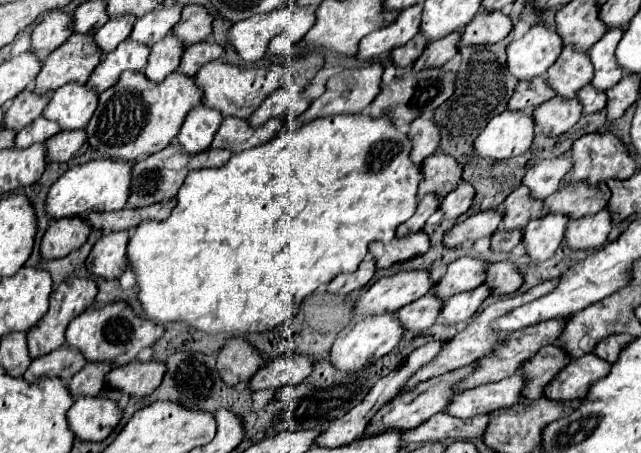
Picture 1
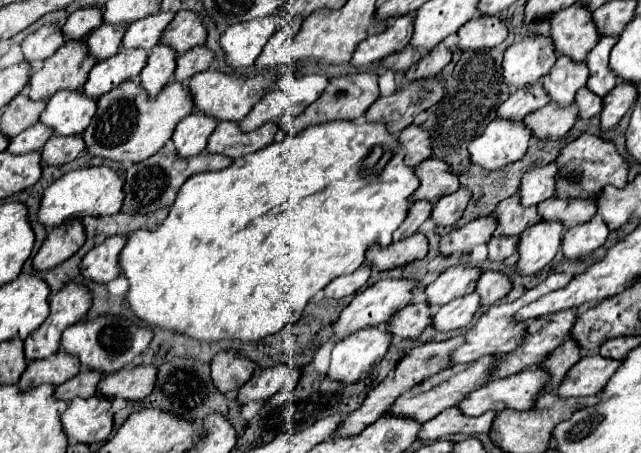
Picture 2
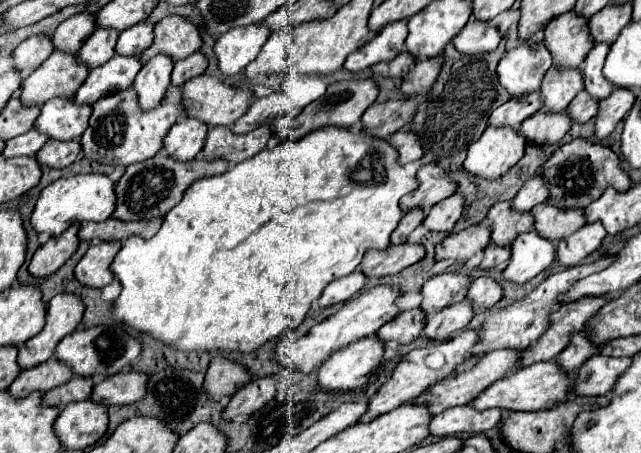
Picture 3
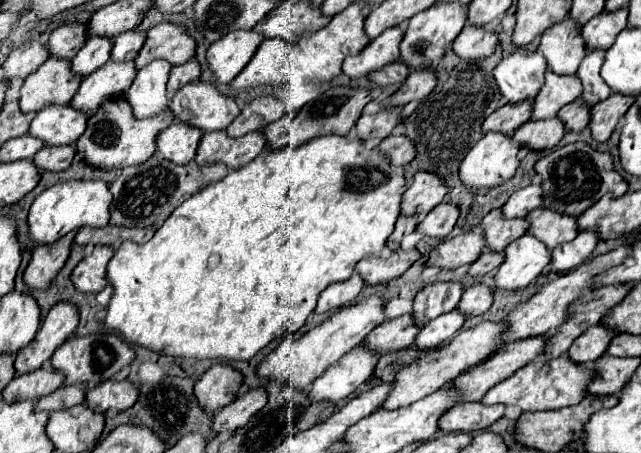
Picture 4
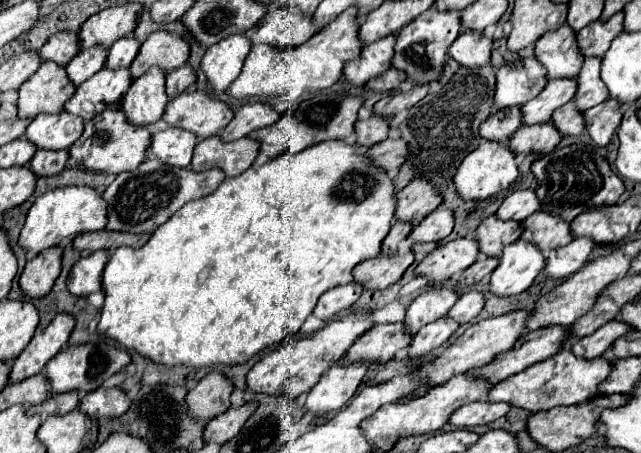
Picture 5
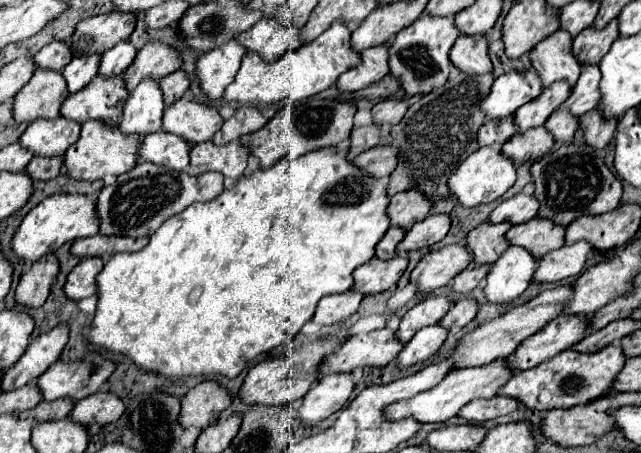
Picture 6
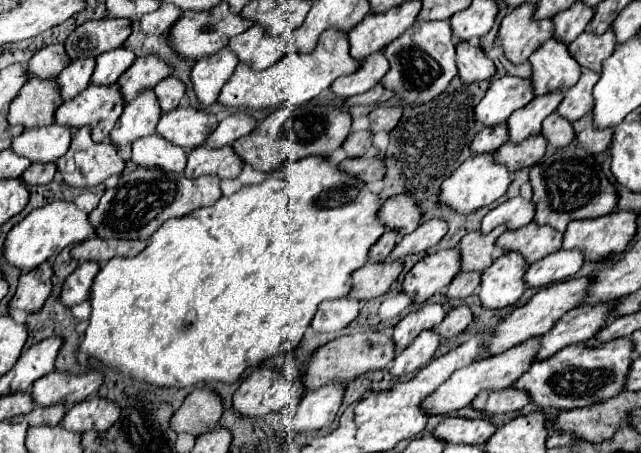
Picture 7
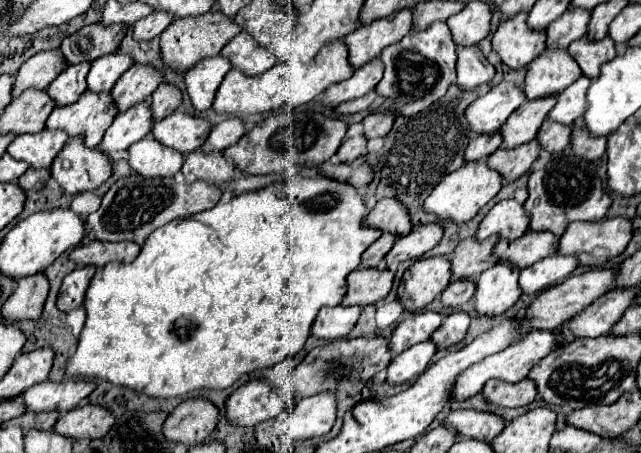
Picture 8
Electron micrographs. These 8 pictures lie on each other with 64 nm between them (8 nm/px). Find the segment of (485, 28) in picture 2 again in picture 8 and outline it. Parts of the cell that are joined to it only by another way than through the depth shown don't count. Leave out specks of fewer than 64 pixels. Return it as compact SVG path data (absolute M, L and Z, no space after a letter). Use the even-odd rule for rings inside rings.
M458 46L458 84L464 90L472 90L488 84L494 78L494 66L484 58L478 46Z

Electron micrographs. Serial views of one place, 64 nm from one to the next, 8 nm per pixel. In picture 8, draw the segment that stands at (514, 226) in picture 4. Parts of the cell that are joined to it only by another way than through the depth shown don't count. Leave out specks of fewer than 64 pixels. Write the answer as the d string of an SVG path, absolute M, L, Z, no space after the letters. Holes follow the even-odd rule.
M476 236L464 238L454 254L452 254L452 278L466 278L466 276L480 276L484 270L488 270L494 262L494 244L498 236L488 236L486 240L478 240Z

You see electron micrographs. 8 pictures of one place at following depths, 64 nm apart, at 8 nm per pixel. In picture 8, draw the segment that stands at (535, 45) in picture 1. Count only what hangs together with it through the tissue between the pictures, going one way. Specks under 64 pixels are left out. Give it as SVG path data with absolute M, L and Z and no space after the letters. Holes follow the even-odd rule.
M502 80L492 86L484 96L480 96L466 110L466 120L472 128L472 134L492 134L502 128L508 116L526 102L522 86Z

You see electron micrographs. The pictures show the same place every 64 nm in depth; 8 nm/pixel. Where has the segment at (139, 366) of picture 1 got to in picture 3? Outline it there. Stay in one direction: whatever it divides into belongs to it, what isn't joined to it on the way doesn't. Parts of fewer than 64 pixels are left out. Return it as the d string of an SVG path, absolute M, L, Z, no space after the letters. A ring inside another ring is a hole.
M134 370L118 372L94 386L92 400L104 406L134 404L146 396L148 378L150 376L146 372L134 372Z

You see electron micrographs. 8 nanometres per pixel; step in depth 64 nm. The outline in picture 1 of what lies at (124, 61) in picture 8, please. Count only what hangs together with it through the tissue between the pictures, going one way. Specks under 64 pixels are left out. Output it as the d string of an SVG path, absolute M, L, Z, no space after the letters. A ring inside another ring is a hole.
M172 4L170 8L166 8L166 6L154 8L152 12L148 12L136 20L134 30L130 34L130 40L142 42L146 46L156 44L180 22L180 14L182 14L180 4Z

